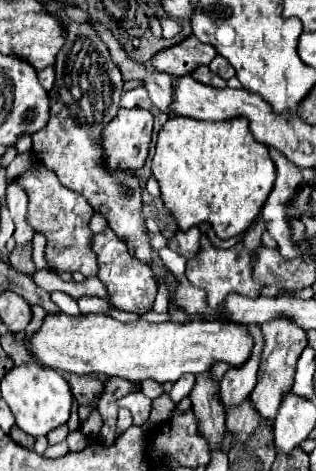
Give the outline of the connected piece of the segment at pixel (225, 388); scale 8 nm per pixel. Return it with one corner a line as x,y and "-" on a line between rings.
248,326
248,330
254,336
256,346
252,350
252,358
242,368
230,368
224,380
220,382
220,402
224,404
224,408
240,406
256,386
256,372
262,350
262,332
260,326

